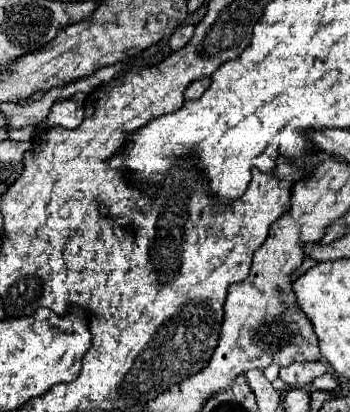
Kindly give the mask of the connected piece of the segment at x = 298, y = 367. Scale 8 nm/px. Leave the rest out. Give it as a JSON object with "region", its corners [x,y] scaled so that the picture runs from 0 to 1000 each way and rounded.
{"region":[[[837,879],[831,888],[803,893],[797,917],[826,937],[877,937],[900,913],[934,903],[934,883],[923,879]]]}

